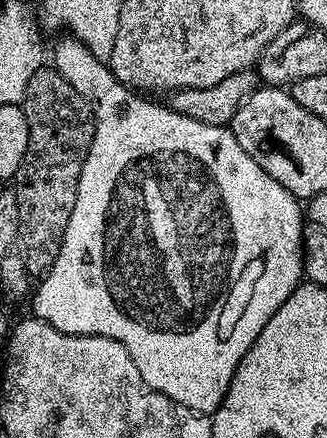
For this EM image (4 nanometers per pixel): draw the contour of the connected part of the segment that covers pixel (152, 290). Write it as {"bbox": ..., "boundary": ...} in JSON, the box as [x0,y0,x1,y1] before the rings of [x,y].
{"bbox":[33,36,304,415],"boundary":[[[65,36],[54,46],[53,69],[57,70],[80,96],[89,104],[94,114],[94,139],[90,151],[80,172],[78,191],[76,192],[76,208],[72,208],[72,216],[68,220],[68,228],[62,237],[60,252],[52,264],[52,268],[37,283],[33,291],[33,317],[45,320],[53,330],[61,334],[79,334],[80,336],[104,336],[124,344],[128,348],[128,356],[136,364],[140,376],[148,388],[176,400],[176,404],[184,404],[184,408],[192,408],[198,414],[213,415],[220,408],[228,388],[232,384],[234,370],[240,364],[244,352],[252,348],[256,336],[272,320],[272,316],[292,296],[292,292],[303,281],[302,232],[304,227],[304,210],[299,199],[288,192],[240,144],[236,144],[236,136],[229,126],[213,126],[200,120],[192,120],[188,116],[180,116],[167,105],[160,106],[149,102],[149,97],[135,92],[111,72],[109,65],[92,56],[88,48],[73,36]]]}

